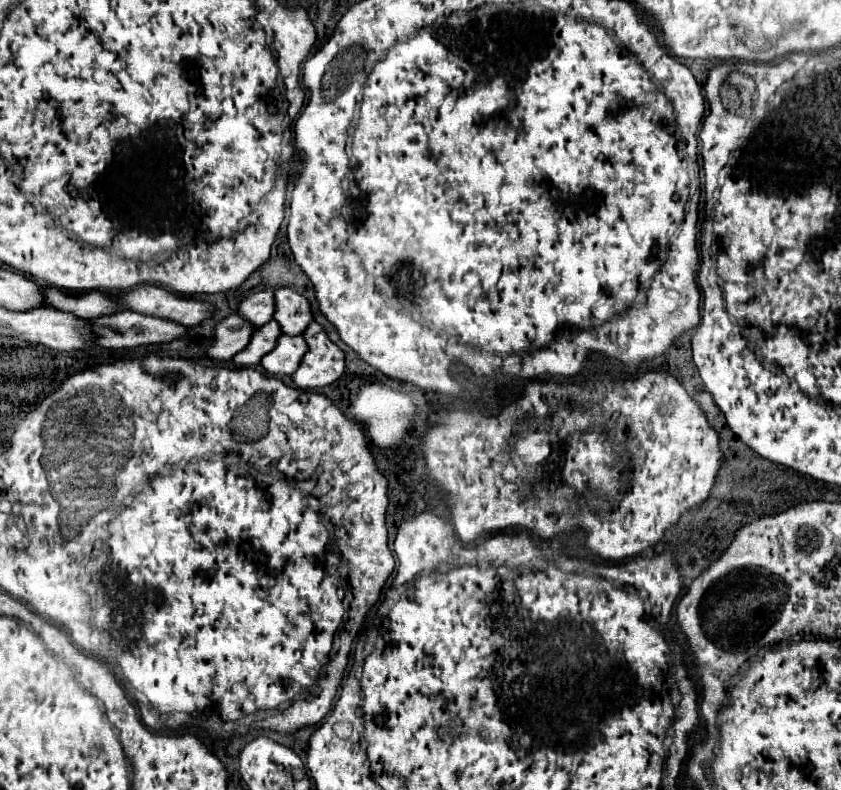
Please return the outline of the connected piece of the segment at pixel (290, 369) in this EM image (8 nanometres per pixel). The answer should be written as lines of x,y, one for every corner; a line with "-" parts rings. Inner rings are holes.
286,336
278,338
276,348
262,358
262,366
268,374
274,376
292,376
306,354
306,340
304,336

